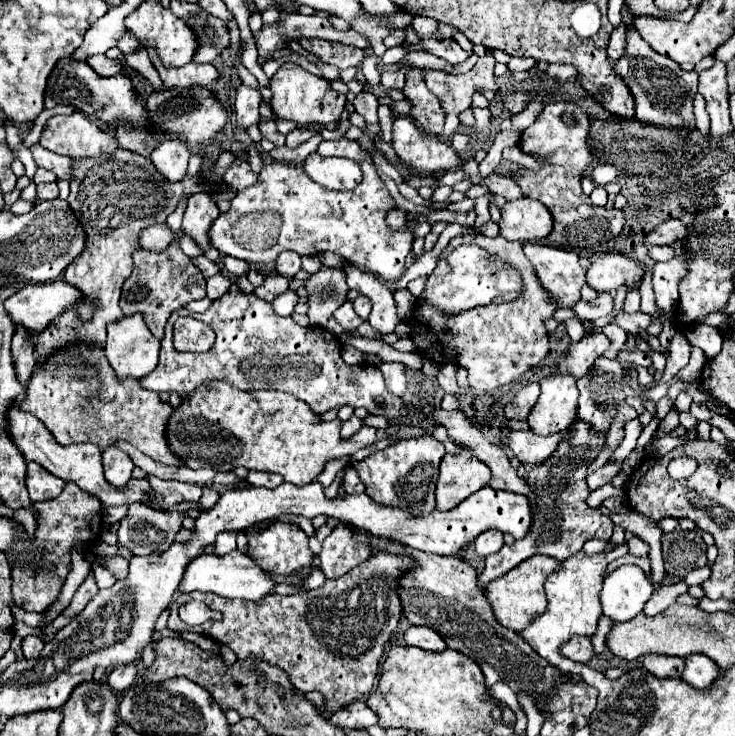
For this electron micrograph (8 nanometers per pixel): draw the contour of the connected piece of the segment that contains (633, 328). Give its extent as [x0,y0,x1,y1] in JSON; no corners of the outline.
[615,311,651,335]

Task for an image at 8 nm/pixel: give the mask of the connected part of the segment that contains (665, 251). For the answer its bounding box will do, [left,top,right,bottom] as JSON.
[649,247,675,261]

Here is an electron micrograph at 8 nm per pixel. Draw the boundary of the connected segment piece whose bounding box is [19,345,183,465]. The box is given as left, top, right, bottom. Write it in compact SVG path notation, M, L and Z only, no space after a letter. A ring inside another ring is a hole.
M71 345L71 349L55 351L43 365L35 367L19 409L33 413L59 445L95 443L105 451L111 441L123 439L159 463L183 463L173 455L165 437L167 417L173 407L131 377L119 381L99 345Z

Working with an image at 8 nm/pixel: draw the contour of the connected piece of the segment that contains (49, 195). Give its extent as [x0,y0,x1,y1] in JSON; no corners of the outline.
[37,183,59,199]

